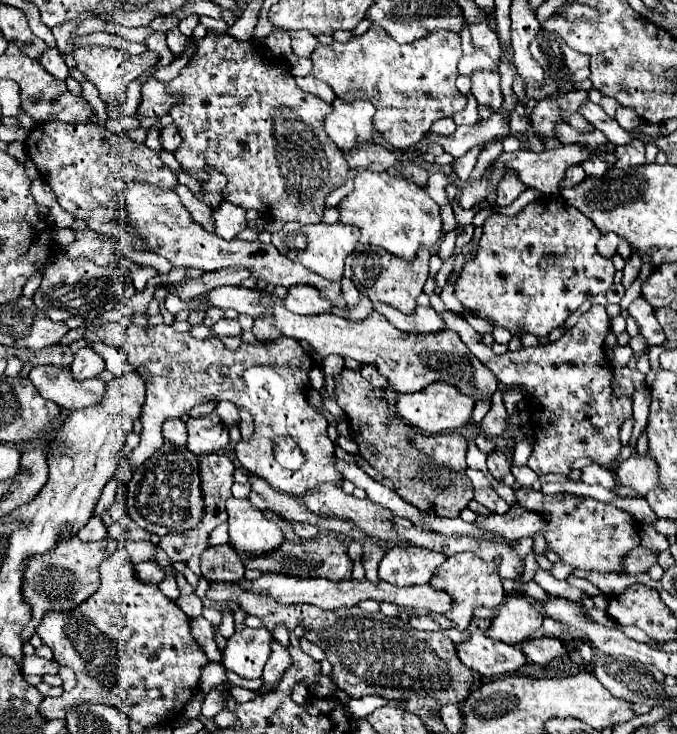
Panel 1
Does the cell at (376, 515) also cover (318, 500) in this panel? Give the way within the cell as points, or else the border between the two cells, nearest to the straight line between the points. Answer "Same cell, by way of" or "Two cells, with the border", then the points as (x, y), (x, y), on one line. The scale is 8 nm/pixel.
Same cell, by way of (362, 510), (332, 501)

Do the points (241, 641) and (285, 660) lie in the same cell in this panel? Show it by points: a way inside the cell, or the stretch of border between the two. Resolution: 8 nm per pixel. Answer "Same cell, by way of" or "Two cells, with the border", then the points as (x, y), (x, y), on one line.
Two cells, with the border (263, 677), (263, 671), (266, 662), (268, 661), (270, 654), (272, 653), (271, 645), (273, 641)

